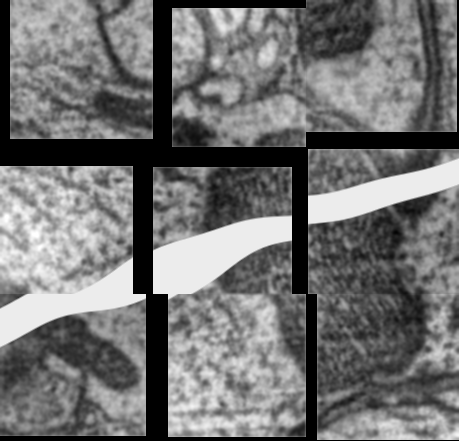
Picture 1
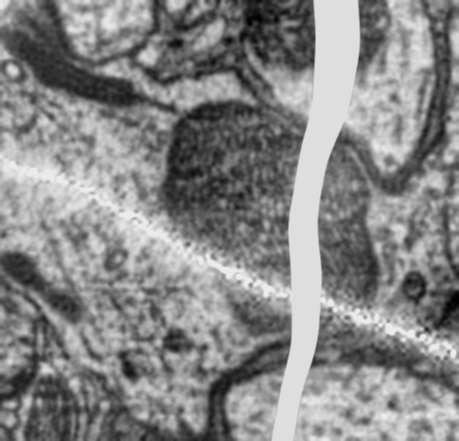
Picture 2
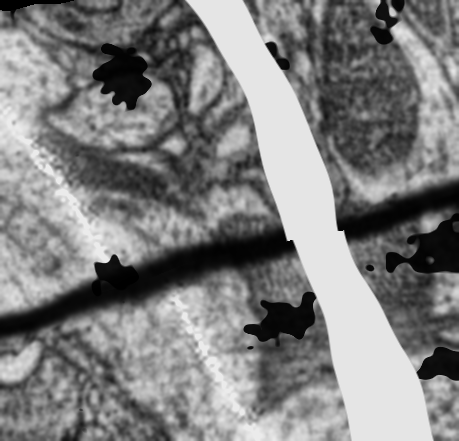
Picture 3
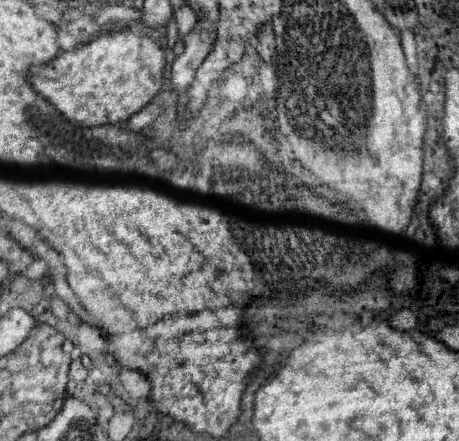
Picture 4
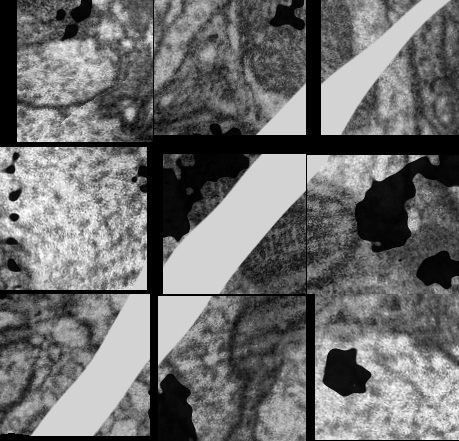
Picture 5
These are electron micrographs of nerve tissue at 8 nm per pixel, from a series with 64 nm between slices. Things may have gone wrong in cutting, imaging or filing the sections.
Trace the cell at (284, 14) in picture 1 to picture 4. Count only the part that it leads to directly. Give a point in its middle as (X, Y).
(265, 46)

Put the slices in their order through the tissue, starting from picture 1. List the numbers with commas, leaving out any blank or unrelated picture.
1, 2, 3, 4, 5

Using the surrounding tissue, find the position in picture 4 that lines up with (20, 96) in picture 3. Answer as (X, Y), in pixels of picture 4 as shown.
(15, 57)

